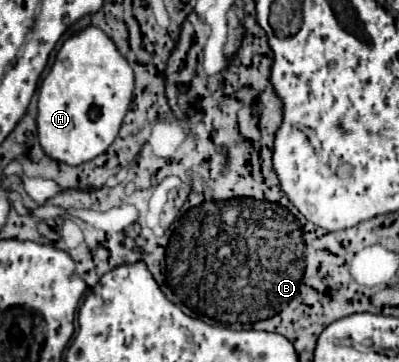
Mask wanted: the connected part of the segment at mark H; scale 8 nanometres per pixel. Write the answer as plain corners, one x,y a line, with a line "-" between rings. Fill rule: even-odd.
97,27
67,39
39,87
37,135
43,151
71,167
95,159
115,141
133,95
133,69

